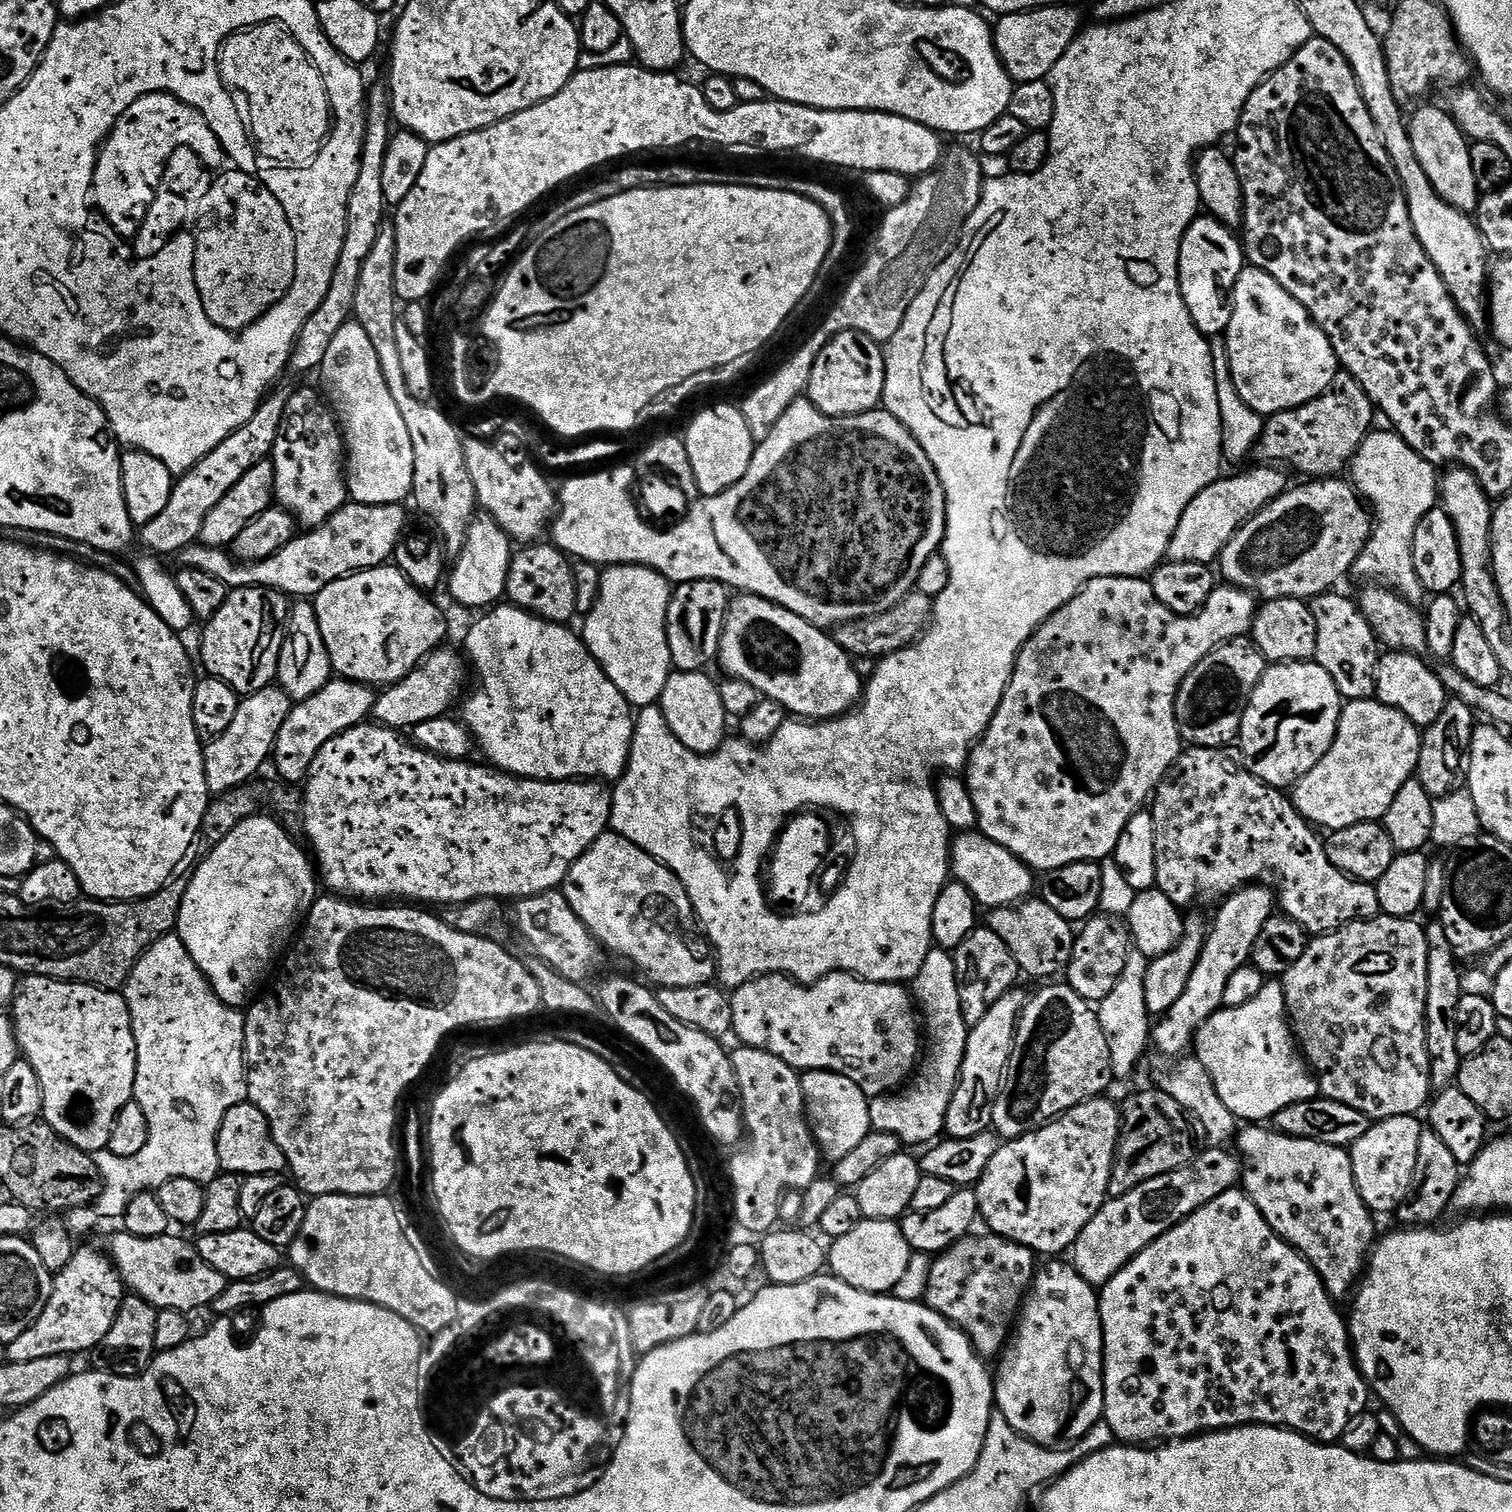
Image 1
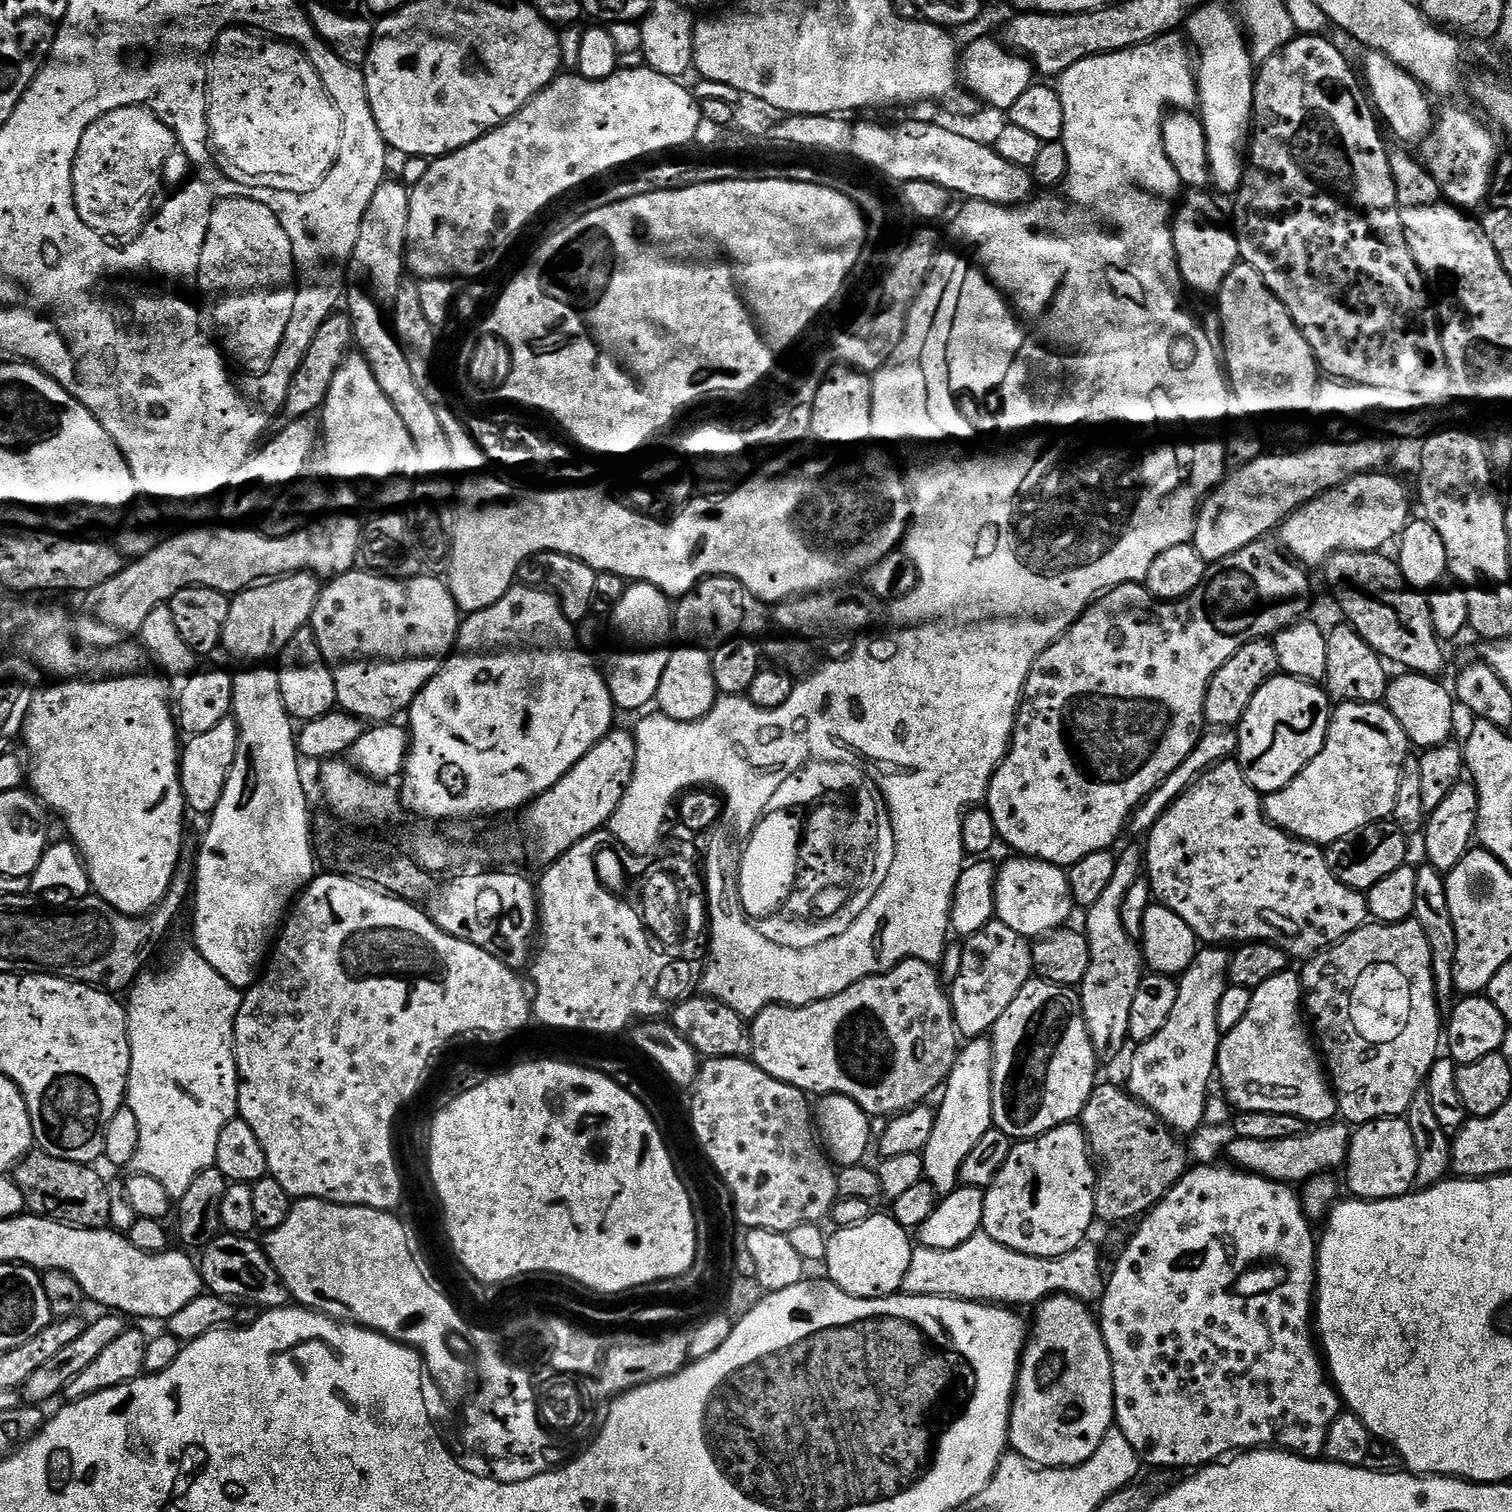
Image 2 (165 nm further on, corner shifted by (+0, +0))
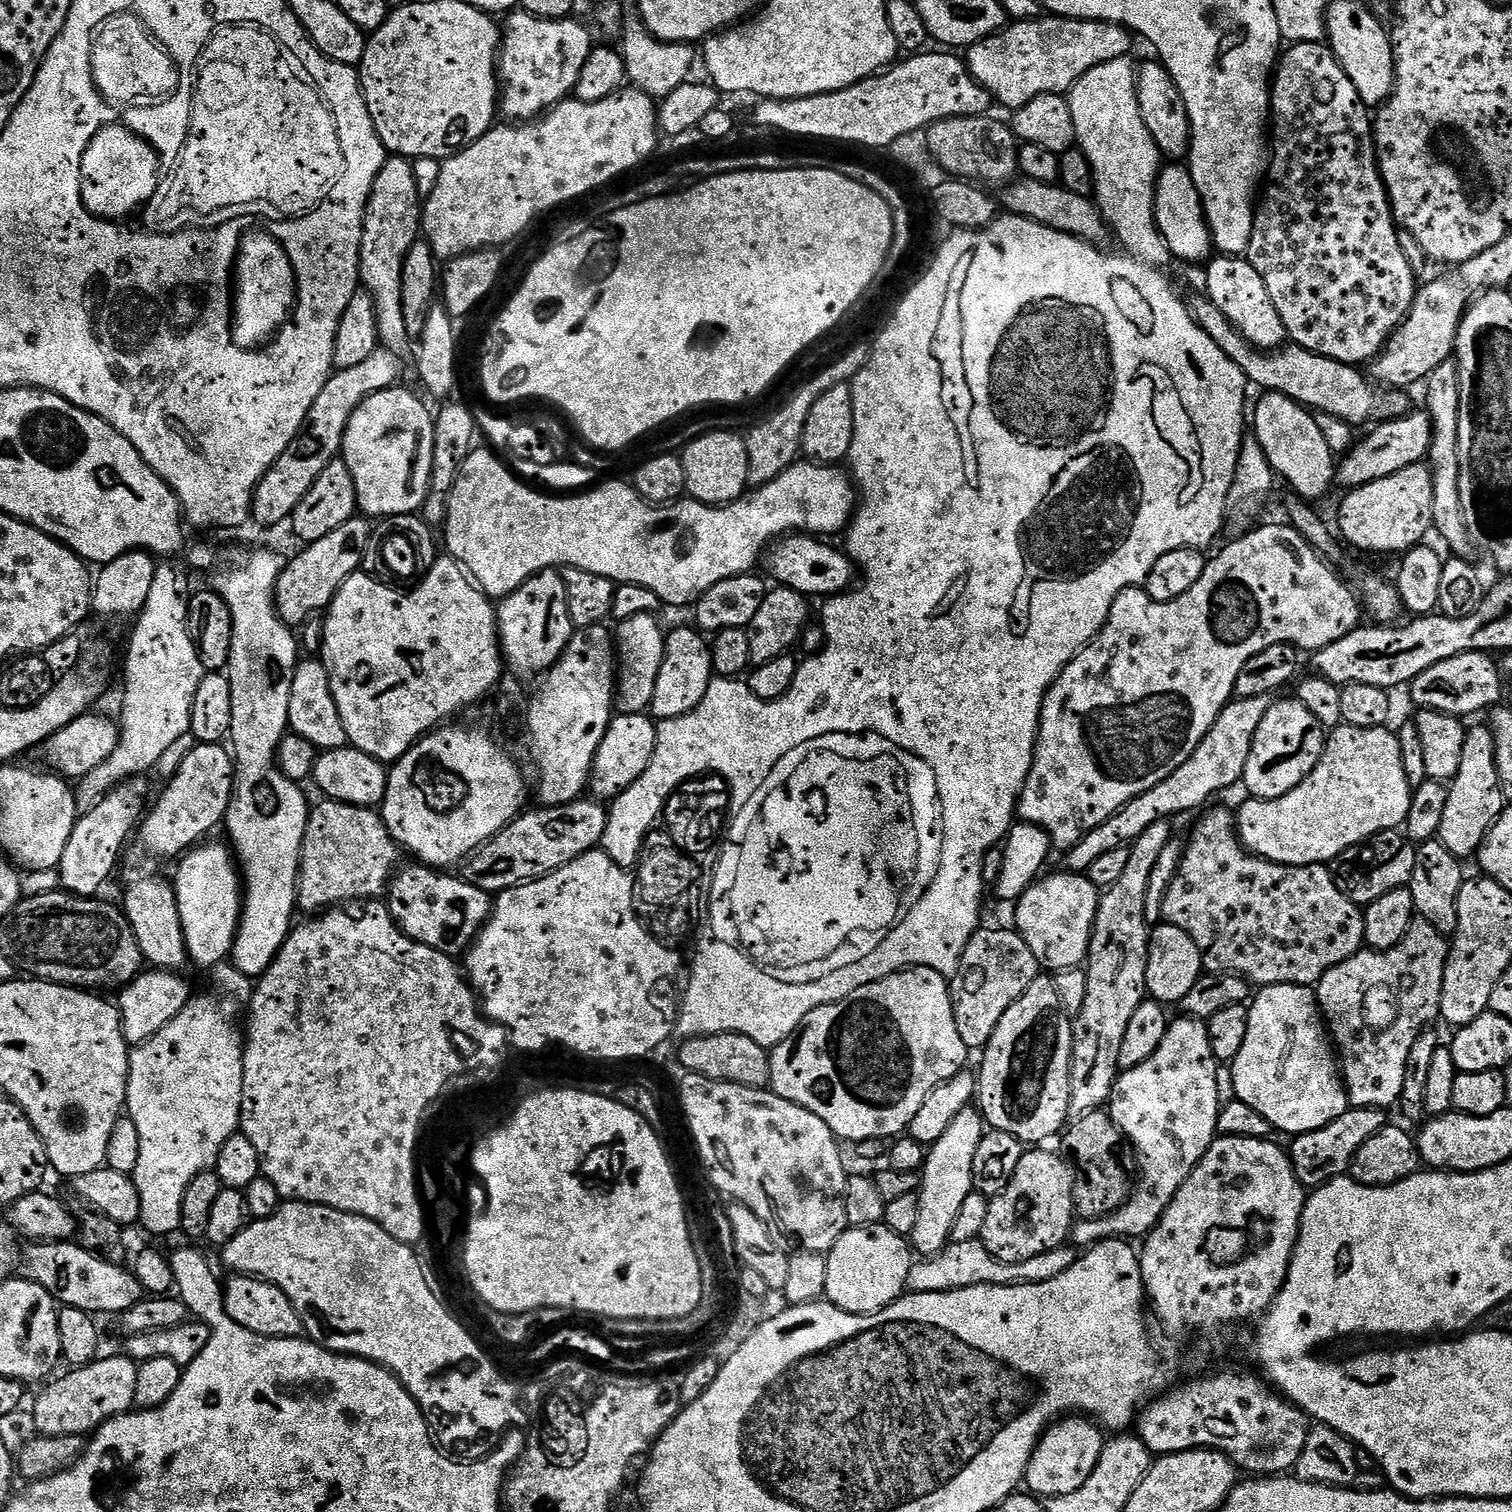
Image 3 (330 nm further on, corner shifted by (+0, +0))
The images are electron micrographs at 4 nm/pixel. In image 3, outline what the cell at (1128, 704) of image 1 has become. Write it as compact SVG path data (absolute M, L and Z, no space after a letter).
M1287 523L1263 524L1247 532L1245 536L1235 537L1213 560L1211 557L1205 563L1202 578L1198 578L1198 582L1194 582L1194 586L1190 586L1190 590L1186 590L1182 598L1174 598L1170 602L1154 602L1154 598L1150 598L1143 587L1122 590L1122 594L1114 598L1114 606L1110 606L1110 614L1104 628L1064 667L1060 677L1048 687L1040 711L1036 756L1032 760L1032 769L1020 795L1018 816L1023 823L1033 824L1048 833L1057 849L1067 850L1074 847L1086 833L1102 826L1102 822L1106 822L1115 812L1125 808L1131 800L1146 794L1146 790L1158 786L1158 782L1170 778L1170 774L1174 774L1174 770L1178 770L1178 766L1182 766L1182 762L1186 762L1186 758L1194 754L1198 742L1206 738L1220 711L1233 699L1238 674L1242 666L1246 666L1246 662L1254 658L1254 654L1262 654L1262 650L1275 644L1293 644L1297 650L1312 654L1317 648L1330 646L1330 642L1338 642L1338 638L1361 627L1360 601L1356 599L1355 591L1345 581L1345 585L1340 581L1339 574L1328 565L1331 563Z

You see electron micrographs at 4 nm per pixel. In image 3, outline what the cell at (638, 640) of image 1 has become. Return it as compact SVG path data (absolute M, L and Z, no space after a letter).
M639 615L626 618L614 628L614 643L618 653L618 679L614 708L619 715L647 713L652 707L654 686L658 683L658 672L664 661L665 629L660 629L655 615Z

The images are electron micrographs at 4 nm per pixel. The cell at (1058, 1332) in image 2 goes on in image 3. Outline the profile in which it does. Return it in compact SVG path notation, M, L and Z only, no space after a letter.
M1076 1414L1071 1418L1053 1423L1041 1436L1039 1444L1032 1451L1028 1469L1024 1471L1023 1483L1027 1491L1037 1498L1051 1498L1074 1494L1094 1474L1102 1458L1106 1436L1099 1423Z

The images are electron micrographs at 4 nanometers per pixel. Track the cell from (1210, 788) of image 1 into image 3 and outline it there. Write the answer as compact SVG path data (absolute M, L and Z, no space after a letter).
M1224 808L1217 812L1212 812L1209 816L1204 816L1200 820L1200 825L1192 832L1192 841L1187 841L1184 855L1180 857L1180 865L1176 871L1176 876L1172 883L1168 885L1168 892L1164 896L1163 919L1167 923L1178 926L1178 930L1186 930L1190 938L1198 946L1198 950L1204 955L1204 972L1211 974L1222 972L1233 976L1240 976L1248 981L1249 985L1269 988L1275 984L1303 984L1305 986L1315 986L1319 984L1321 978L1334 966L1346 962L1350 957L1365 947L1364 943L1364 913L1361 905L1350 902L1338 886L1334 886L1334 878L1331 871L1322 864L1307 864L1306 866L1290 866L1289 864L1275 864L1269 860L1264 860L1261 856L1254 856L1238 839L1238 833L1234 827L1233 817L1228 816Z

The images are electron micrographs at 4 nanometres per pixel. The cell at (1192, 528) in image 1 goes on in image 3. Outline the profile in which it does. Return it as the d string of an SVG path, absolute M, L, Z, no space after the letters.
M1409 411L1407 416L1388 418L1385 424L1380 424L1365 440L1360 440L1356 444L1356 449L1349 454L1345 460L1339 461L1335 483L1344 487L1344 490L1361 488L1370 482L1378 482L1378 478L1390 478L1390 474L1398 474L1398 470L1406 470L1406 466L1414 466L1421 463L1427 457L1430 446L1432 445L1432 419L1429 418L1427 411Z

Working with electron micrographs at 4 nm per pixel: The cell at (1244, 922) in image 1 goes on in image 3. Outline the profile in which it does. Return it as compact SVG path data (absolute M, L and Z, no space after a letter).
M1183 1018L1184 1020L1173 1019L1166 1030L1166 1038L1162 1038L1162 1046L1158 1046L1158 1050L1154 1050L1154 1054L1150 1058L1146 1058L1146 1062L1142 1062L1142 1066L1134 1066L1133 1068L1121 1071L1116 1077L1116 1084L1112 1087L1112 1099L1107 1105L1106 1111L1112 1117L1114 1123L1118 1126L1121 1137L1125 1141L1132 1143L1132 1148L1136 1151L1136 1160L1140 1163L1140 1181L1135 1181L1134 1191L1131 1193L1130 1199L1118 1209L1116 1212L1111 1212L1109 1216L1102 1220L1080 1220L1079 1223L1073 1227L1070 1233L1070 1240L1073 1245L1091 1246L1099 1244L1100 1241L1109 1238L1143 1238L1160 1223L1162 1214L1170 1206L1170 1202L1174 1198L1174 1194L1178 1194L1178 1190L1186 1182L1186 1178L1198 1166L1198 1162L1206 1154L1206 1150L1211 1146L1212 1141L1218 1136L1218 1118L1220 1117L1220 1109L1222 1107L1222 1099L1220 1100L1220 1084L1216 1081L1216 1067L1218 1061L1214 1050L1210 1050L1210 1038L1208 1037L1208 1026L1205 1021L1195 1018Z

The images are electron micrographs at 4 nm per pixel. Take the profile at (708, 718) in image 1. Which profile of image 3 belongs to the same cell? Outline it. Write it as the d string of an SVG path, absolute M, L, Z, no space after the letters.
M692 626L669 631L664 638L664 661L662 670L658 672L658 683L654 686L651 715L662 721L692 712L702 702L712 679L714 673L709 641Z

